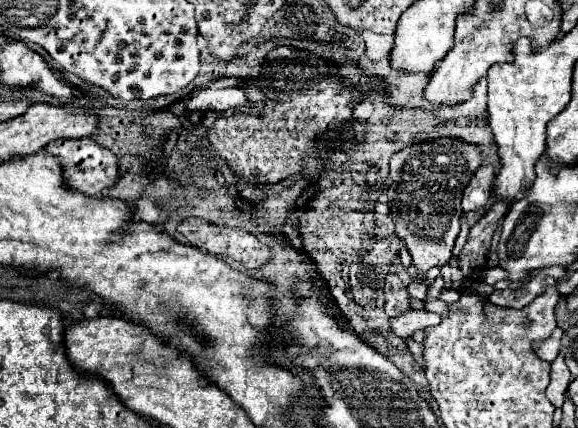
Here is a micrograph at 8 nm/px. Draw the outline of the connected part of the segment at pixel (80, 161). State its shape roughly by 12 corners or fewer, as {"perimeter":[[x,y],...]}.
{"perimeter":[[91,137],[51,141],[71,189],[101,195],[119,161]]}

